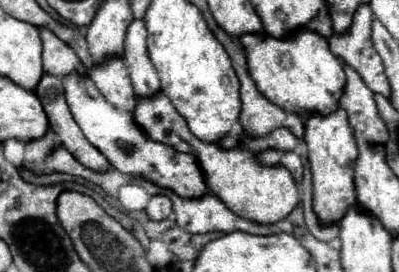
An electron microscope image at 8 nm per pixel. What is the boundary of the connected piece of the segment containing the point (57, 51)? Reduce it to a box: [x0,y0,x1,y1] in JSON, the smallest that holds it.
[39,27,87,77]

